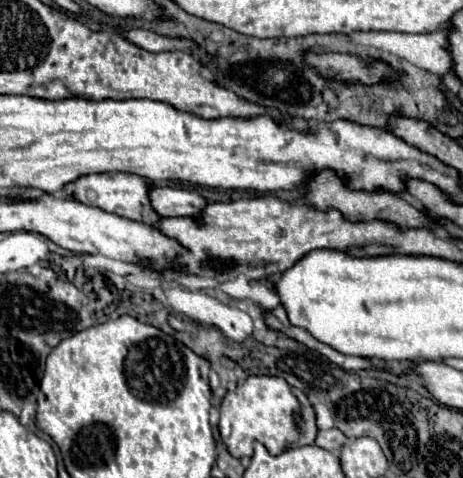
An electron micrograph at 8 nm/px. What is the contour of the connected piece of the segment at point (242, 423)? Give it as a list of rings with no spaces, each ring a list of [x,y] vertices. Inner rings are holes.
[[[250,375],[234,391],[226,393],[220,405],[218,429],[230,455],[236,459],[250,457],[250,447],[246,447],[246,439],[260,441],[270,455],[280,455],[292,447],[314,445],[318,433],[314,409],[308,403],[304,403],[302,409],[302,403],[296,399],[292,387],[282,377],[266,375]]]

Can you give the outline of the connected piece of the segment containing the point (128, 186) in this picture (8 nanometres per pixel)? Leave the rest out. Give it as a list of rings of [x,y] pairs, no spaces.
[[[98,173],[98,175],[82,175],[80,179],[64,185],[66,195],[70,195],[72,199],[84,203],[84,205],[92,205],[98,207],[102,211],[114,213],[118,217],[130,219],[130,221],[138,221],[138,223],[146,223],[152,225],[156,223],[156,219],[160,219],[150,203],[148,203],[148,181],[140,179],[138,175],[128,175],[128,173]]]

